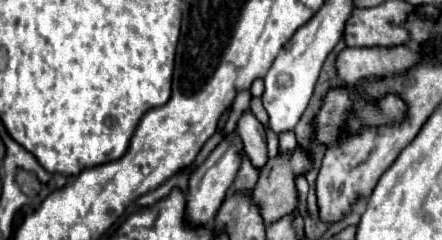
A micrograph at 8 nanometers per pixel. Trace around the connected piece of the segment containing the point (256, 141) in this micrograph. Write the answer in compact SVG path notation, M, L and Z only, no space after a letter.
M243 114L239 124L237 124L237 130L241 134L241 140L243 140L243 146L245 146L245 154L247 158L251 160L251 164L261 170L269 156L267 156L267 140L265 140L265 128L261 126L261 122L251 114Z

